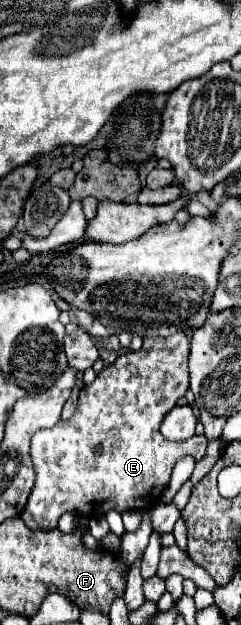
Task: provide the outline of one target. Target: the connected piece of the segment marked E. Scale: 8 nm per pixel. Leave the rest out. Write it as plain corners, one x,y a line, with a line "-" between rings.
175,333
167,339
145,339
143,341
143,347
137,351
137,353
121,353
115,363
111,363
109,367
105,367
97,379
91,383
91,385
83,385
81,391
79,391
79,399
77,399
77,407
75,407
75,413
67,419
67,421
59,421
55,427
51,429
39,429
33,439
31,439
31,459
33,459
33,465
35,465
35,471
37,471
37,479
35,479
35,487
27,499
27,505
21,513
21,519
25,521
25,525
33,531
37,529
55,529
61,515
65,513
75,513
75,515
85,515
85,517
97,517
97,515
105,515
107,511
115,509
119,513
127,511
127,509
135,509
135,511
145,511
145,509
151,509
153,505
159,503
159,497
161,497
161,491
167,487
169,483
169,477
171,477
171,471
177,463
177,459
185,457
185,455
195,455
197,461
203,459
205,455
205,449
207,449
207,439
205,437
199,437
199,435
193,435
191,439
187,441
167,441
161,431
159,431
159,425
163,421
163,417
177,405
177,399
183,397
189,389
189,371
187,371
187,359
189,359
189,339
185,333

